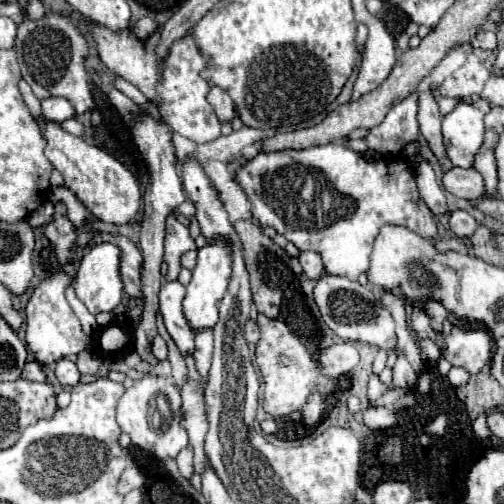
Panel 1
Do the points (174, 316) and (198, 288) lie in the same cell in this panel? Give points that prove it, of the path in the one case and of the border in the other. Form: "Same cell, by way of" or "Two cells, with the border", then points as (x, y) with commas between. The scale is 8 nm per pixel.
Two cells, with the border (186, 287), (182, 308), (185, 319), (195, 335)

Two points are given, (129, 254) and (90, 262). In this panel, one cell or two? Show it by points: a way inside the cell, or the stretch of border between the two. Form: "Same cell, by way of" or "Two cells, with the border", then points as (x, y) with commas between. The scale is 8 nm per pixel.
Two cells, with the border (86, 250), (106, 242), (115, 244), (120, 249), (119, 273), (124, 285), (125, 296)

